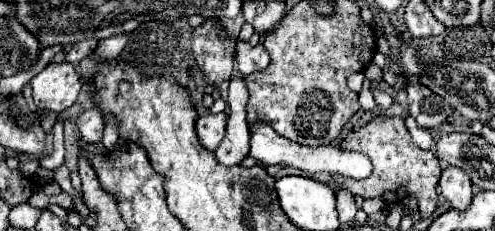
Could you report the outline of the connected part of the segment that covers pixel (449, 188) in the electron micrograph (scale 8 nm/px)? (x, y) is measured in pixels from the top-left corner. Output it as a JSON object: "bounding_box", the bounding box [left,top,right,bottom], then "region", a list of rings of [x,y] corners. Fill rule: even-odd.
{"bounding_box":[439,166,473,210],"region":[[[445,166],[441,172],[439,188],[441,188],[441,194],[447,198],[451,208],[457,208],[457,210],[469,208],[469,204],[473,200],[471,180],[465,172],[461,172],[461,168]]]}

